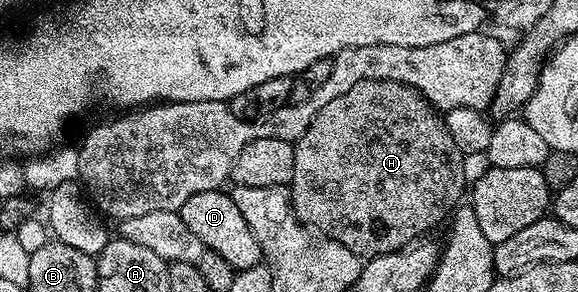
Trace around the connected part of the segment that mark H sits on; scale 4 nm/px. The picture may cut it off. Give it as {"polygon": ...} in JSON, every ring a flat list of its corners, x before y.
{"polygon":[[363,81,354,83,346,95,338,95,338,99,326,103,318,115,314,115,314,123,306,127,306,131,294,142,294,179,290,186,292,194,292,209,296,213,301,225,311,227,317,234,328,237,331,241,342,243,342,247,350,247,360,258,381,257,390,251,398,251,406,248,423,238,435,225,445,224,446,218,461,204,466,193,466,181,464,185,464,161,465,154,450,139,450,133,444,126,444,118,423,97,417,89,411,89,408,85,394,83,393,81]]}

